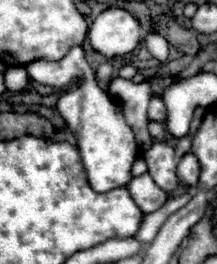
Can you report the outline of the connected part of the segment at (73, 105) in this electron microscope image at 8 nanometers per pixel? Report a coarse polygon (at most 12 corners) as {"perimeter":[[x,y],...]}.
{"perimeter":[[94,74],[56,112],[96,192],[126,186],[138,156],[122,106]]}

